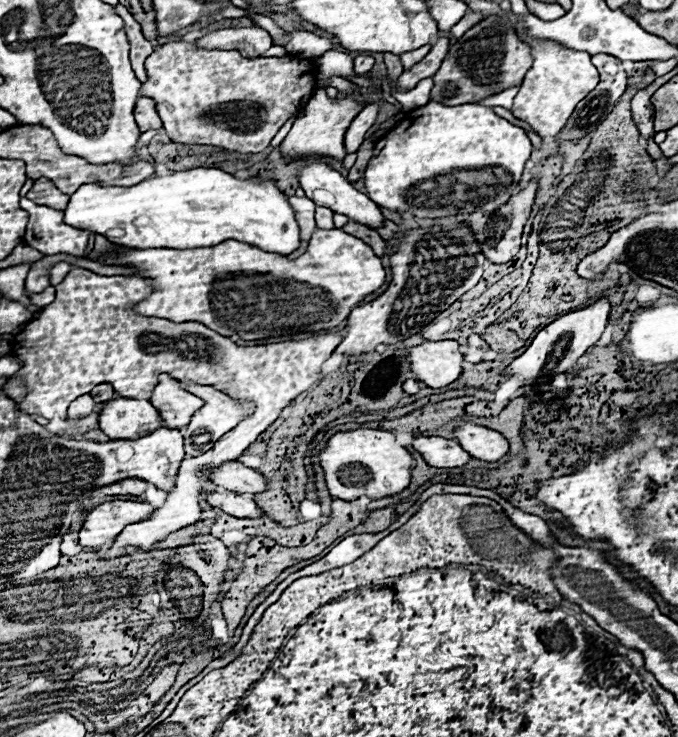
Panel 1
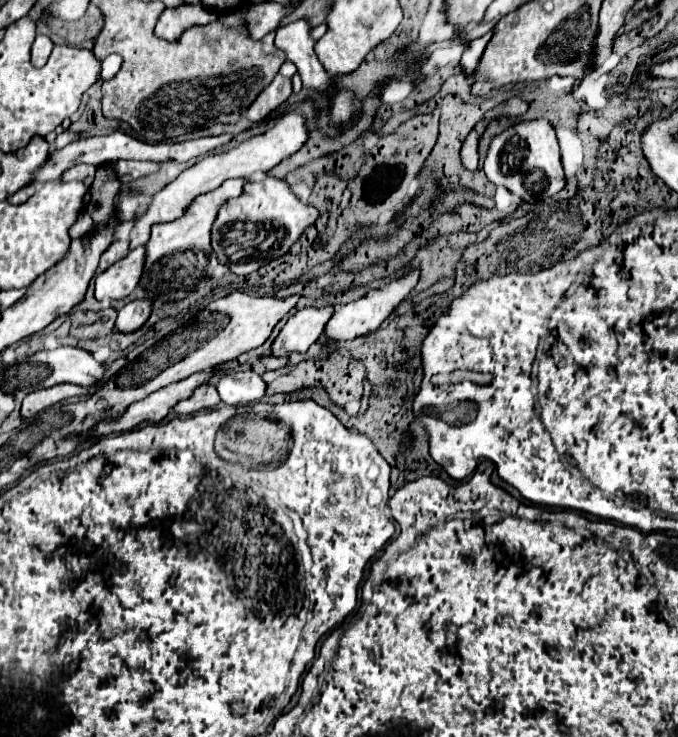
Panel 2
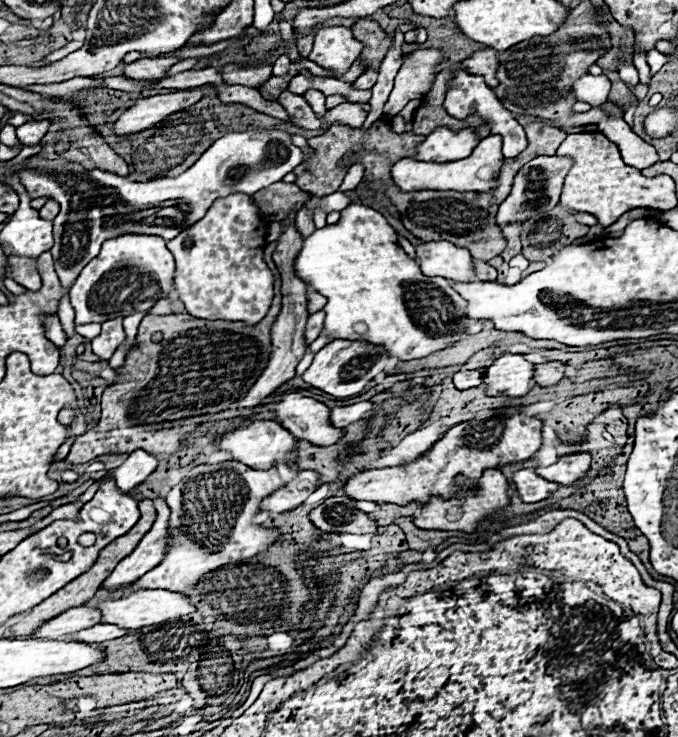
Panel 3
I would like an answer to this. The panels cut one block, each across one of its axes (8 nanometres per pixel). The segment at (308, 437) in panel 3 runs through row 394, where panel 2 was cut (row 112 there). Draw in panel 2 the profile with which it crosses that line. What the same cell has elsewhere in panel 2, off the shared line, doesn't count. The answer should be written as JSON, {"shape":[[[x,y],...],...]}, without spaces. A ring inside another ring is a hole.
{"shape":[[[288,110],[288,112],[280,114],[278,122],[272,128],[268,128],[264,134],[252,136],[250,140],[242,142],[240,146],[228,148],[226,152],[204,156],[194,166],[190,166],[188,170],[184,170],[174,182],[170,182],[166,188],[162,188],[160,192],[154,194],[148,210],[134,222],[134,228],[130,232],[130,250],[134,250],[134,248],[138,248],[138,246],[142,246],[142,244],[148,242],[150,228],[154,224],[174,222],[180,216],[184,216],[184,212],[196,200],[196,196],[206,194],[206,192],[218,188],[228,178],[250,178],[254,174],[268,174],[284,158],[288,158],[294,152],[298,152],[306,144],[306,140],[308,140],[306,118],[302,116],[300,110]]]}

